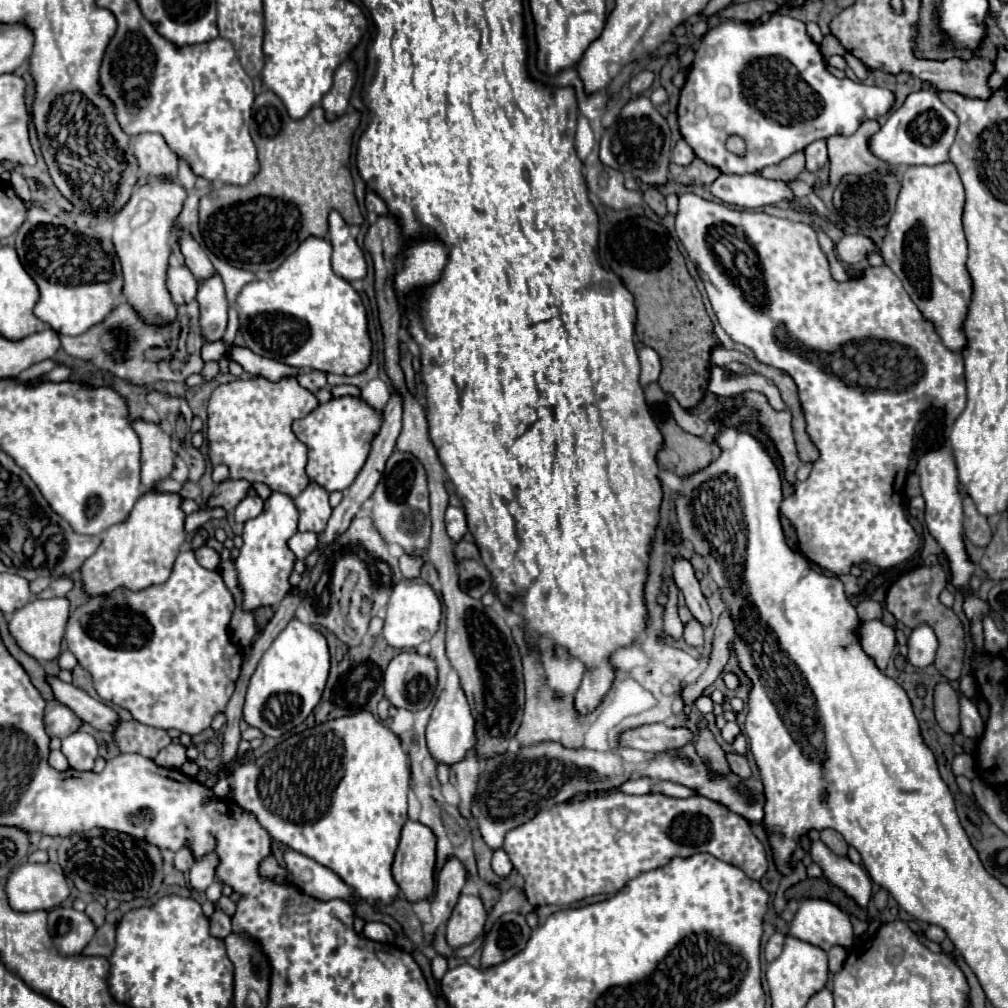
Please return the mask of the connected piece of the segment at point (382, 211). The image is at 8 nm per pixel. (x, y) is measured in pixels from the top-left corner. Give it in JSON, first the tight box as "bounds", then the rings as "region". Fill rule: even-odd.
{"bounds":[366,192,388,216],"region":[[[374,192],[366,194],[366,208],[368,208],[368,212],[376,212],[378,216],[386,216],[386,212],[388,212],[386,202],[378,194],[374,194]]]}

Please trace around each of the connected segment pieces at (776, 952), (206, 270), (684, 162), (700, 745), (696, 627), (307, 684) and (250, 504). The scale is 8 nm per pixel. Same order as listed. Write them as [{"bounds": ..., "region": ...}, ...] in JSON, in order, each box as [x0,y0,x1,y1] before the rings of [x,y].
[{"bounds":[764,932,786,962],"region":[[[774,932],[774,934],[772,934],[772,938],[768,940],[768,944],[766,944],[766,950],[764,950],[764,956],[766,956],[766,960],[768,960],[768,962],[776,960],[776,958],[782,954],[784,938],[786,938],[784,934],[778,934],[778,932]]]},{"bounds":[174,230,214,282],"region":[[[174,230],[176,236],[178,236],[178,242],[180,242],[180,248],[182,248],[182,254],[186,258],[186,266],[188,270],[194,274],[194,278],[198,282],[204,282],[208,280],[208,276],[214,276],[214,268],[212,268],[212,262],[208,260],[208,256],[202,252],[202,248],[198,246],[198,242],[184,230]]]},{"bounds":[670,140,696,166],"region":[[[678,140],[678,142],[676,142],[676,146],[674,146],[674,150],[672,150],[670,160],[672,160],[672,162],[676,162],[676,164],[680,164],[680,166],[688,166],[694,158],[696,158],[696,156],[694,156],[692,148],[690,148],[684,140]]]},{"bounds":[696,722,730,774],"region":[[[700,722],[698,724],[698,736],[696,736],[696,752],[698,756],[708,764],[712,766],[712,770],[716,772],[722,772],[722,774],[728,774],[730,768],[728,768],[728,762],[726,762],[726,756],[724,756],[724,750],[720,748],[720,744],[716,742],[714,734],[708,730],[706,722]]]},{"bounds":[684,620,704,646],"region":[[[690,620],[684,628],[684,640],[688,646],[702,646],[704,638],[702,638],[702,626],[698,620]]]},{"bounds":[244,620,330,738],"region":[[[290,620],[270,648],[260,658],[248,680],[244,700],[244,720],[262,730],[266,736],[278,738],[302,724],[320,702],[330,672],[330,652],[324,634],[300,620]]]},{"bounds":[234,494,264,522],"region":[[[250,494],[246,496],[238,506],[236,506],[236,512],[234,512],[234,520],[236,522],[246,522],[250,518],[256,518],[264,508],[264,500],[256,494]]]}]

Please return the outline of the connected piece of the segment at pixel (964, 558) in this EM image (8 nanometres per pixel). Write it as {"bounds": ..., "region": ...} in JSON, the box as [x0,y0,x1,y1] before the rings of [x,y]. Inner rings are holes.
{"bounds":[916,446,974,588],"region":[[[940,446],[938,450],[930,450],[924,456],[920,456],[920,460],[916,464],[916,472],[920,476],[920,488],[922,488],[922,496],[926,500],[926,526],[948,556],[950,570],[952,570],[952,584],[956,588],[966,588],[970,582],[974,564],[968,560],[968,554],[966,554],[964,542],[962,542],[964,514],[962,514],[962,496],[958,490],[954,456],[946,446]]]}

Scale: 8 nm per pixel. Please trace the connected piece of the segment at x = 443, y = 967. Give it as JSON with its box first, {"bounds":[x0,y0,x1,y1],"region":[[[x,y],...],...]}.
{"bounds":[431,956,448,984],"region":[[[436,956],[431,962],[431,970],[434,978],[440,984],[440,981],[443,978],[442,976],[444,976],[448,970],[447,960],[442,956]]]}

